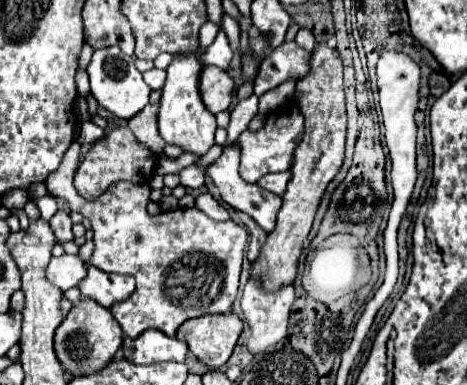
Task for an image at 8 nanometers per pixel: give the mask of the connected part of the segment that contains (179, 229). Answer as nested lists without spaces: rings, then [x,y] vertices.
[[[74,141],[70,145],[70,149],[66,151],[60,167],[48,175],[46,187],[48,187],[50,195],[64,197],[70,203],[72,211],[78,211],[86,219],[90,219],[96,249],[94,249],[88,263],[106,273],[134,275],[136,277],[136,291],[132,293],[132,297],[110,309],[114,319],[120,323],[124,335],[130,339],[136,339],[146,329],[160,329],[168,337],[174,337],[176,329],[192,317],[202,317],[208,313],[228,313],[232,309],[232,303],[234,303],[236,293],[238,293],[238,279],[240,279],[244,249],[248,245],[246,229],[232,219],[214,221],[206,213],[202,213],[198,207],[164,211],[164,213],[152,217],[146,211],[148,185],[132,185],[126,181],[118,181],[116,185],[112,185],[108,189],[106,197],[86,201],[82,195],[76,193],[76,189],[72,185],[78,159],[80,159],[80,143]]]

